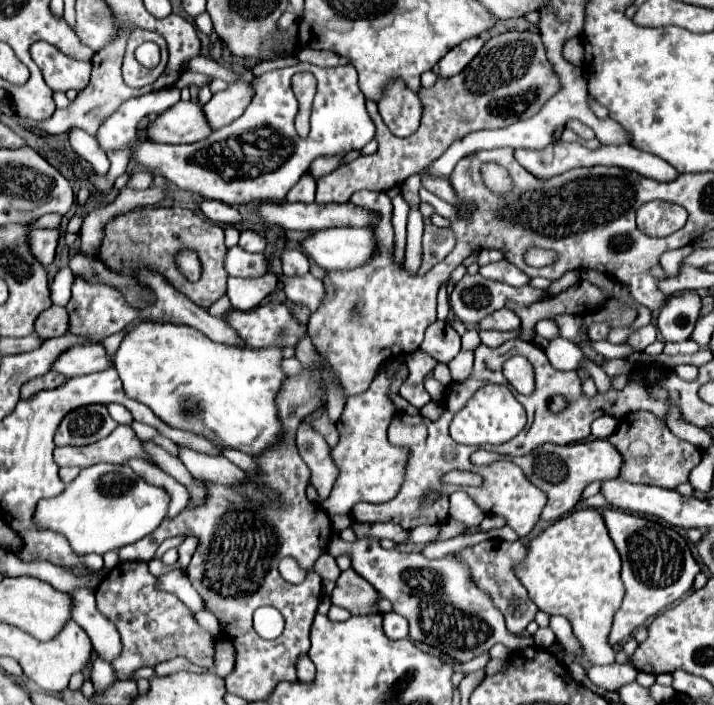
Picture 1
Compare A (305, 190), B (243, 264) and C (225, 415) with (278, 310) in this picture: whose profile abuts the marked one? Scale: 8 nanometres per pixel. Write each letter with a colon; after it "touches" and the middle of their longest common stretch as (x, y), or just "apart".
A: apart
B: apart
C: touches (263, 347)

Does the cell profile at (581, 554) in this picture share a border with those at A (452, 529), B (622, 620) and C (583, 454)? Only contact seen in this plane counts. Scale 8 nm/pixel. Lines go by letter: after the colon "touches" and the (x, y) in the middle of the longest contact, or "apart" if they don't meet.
A: apart
B: touches (620, 576)
C: touches (562, 517)

